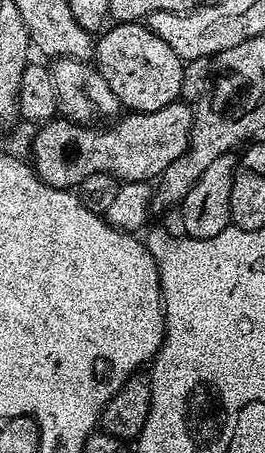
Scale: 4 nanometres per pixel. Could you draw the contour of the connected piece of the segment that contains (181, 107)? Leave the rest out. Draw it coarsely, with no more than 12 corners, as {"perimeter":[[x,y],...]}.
{"perimeter":[[176,101],[112,127],[56,117],[29,159],[41,181],[78,188],[108,173],[155,181],[187,150]]}

